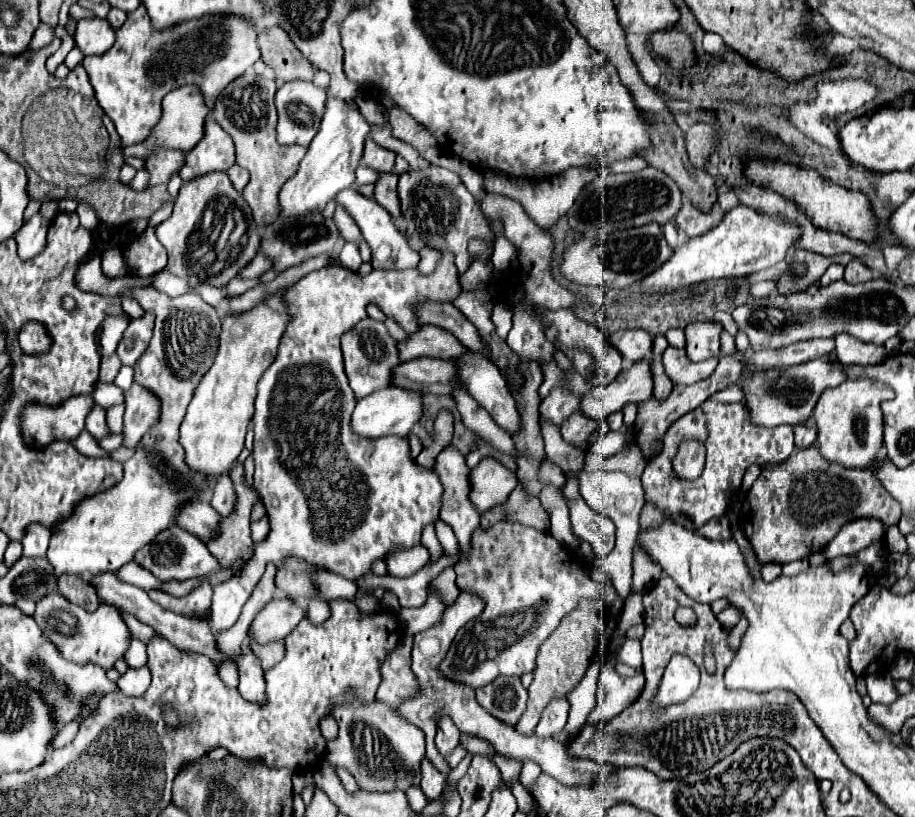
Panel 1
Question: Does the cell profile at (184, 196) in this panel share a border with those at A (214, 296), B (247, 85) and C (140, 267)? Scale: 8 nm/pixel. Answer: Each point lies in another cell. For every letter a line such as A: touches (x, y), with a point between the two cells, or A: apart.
A: touches (206, 284)
B: touches (250, 210)
C: touches (163, 247)

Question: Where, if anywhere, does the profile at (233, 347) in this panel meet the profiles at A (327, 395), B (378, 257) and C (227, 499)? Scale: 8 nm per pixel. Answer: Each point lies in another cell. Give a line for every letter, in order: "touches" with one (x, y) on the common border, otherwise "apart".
A: touches (275, 356)
B: apart
C: touches (221, 474)

